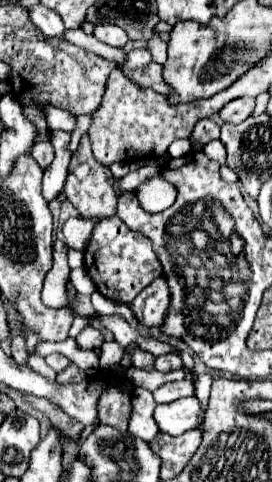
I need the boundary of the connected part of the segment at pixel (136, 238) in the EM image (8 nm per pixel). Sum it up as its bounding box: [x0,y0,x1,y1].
[84,216,162,304]

